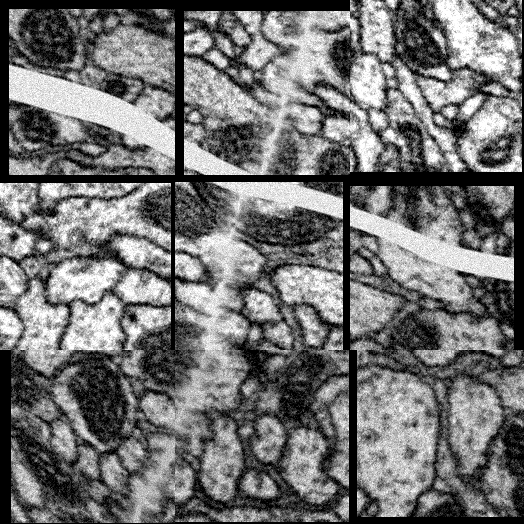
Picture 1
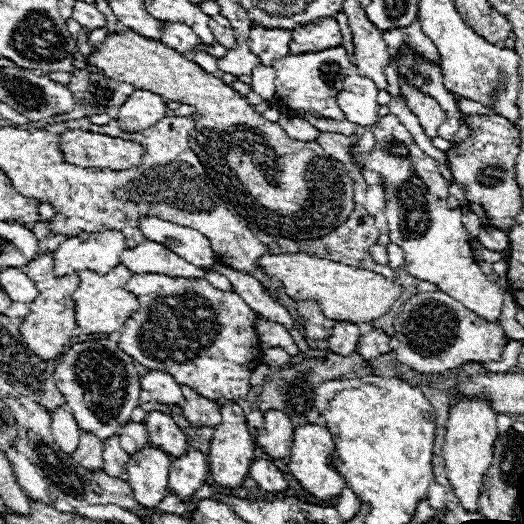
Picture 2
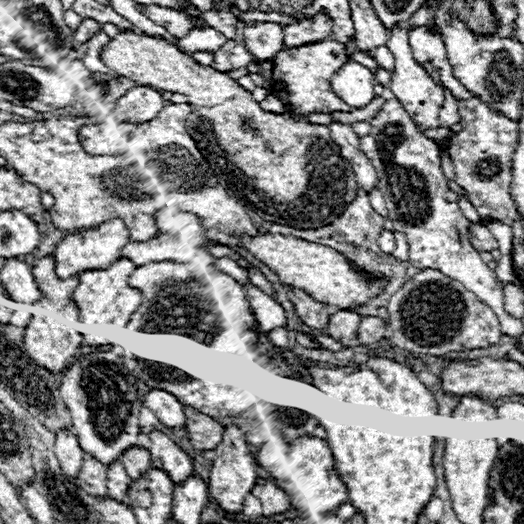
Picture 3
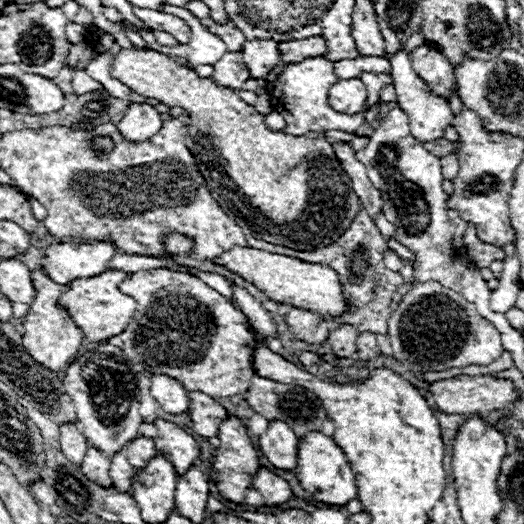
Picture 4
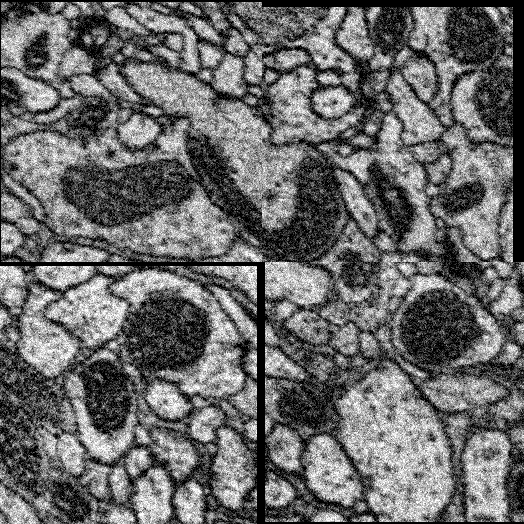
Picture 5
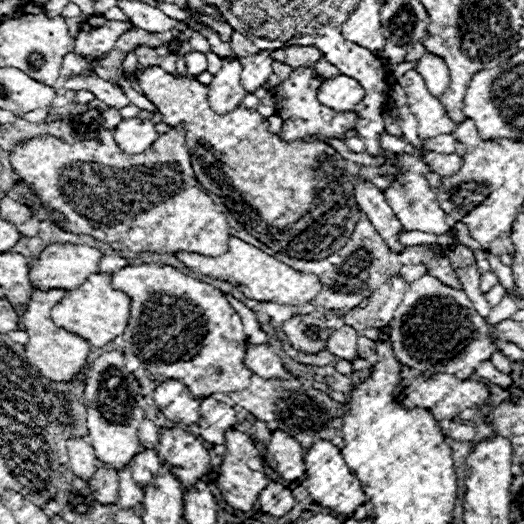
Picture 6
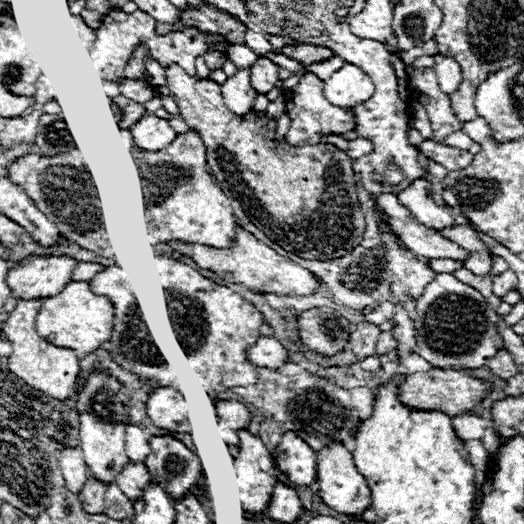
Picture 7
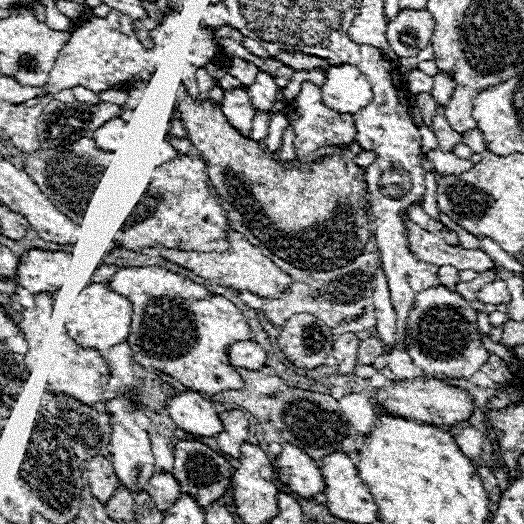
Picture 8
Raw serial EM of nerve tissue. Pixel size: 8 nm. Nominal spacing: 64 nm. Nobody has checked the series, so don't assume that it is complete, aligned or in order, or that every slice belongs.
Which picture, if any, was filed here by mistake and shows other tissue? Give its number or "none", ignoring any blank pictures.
none

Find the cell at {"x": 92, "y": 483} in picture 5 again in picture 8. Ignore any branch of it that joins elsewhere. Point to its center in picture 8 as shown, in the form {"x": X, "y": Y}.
{"x": 120, "y": 508}

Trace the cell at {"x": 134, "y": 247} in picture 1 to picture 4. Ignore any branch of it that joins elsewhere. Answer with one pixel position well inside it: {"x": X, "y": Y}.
{"x": 176, "y": 244}

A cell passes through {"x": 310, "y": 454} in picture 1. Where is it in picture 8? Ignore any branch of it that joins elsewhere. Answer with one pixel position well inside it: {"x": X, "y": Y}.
{"x": 348, "y": 498}

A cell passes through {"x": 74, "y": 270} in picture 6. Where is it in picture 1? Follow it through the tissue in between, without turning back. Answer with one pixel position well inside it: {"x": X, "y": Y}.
{"x": 88, "y": 280}

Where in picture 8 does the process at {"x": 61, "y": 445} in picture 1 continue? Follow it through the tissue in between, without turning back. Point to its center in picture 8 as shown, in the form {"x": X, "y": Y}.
{"x": 103, "y": 481}

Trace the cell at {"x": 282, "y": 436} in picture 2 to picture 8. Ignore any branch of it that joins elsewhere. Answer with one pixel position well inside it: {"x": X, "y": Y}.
{"x": 294, "y": 467}

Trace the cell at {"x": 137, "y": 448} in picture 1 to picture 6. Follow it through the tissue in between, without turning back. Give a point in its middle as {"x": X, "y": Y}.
{"x": 147, "y": 463}

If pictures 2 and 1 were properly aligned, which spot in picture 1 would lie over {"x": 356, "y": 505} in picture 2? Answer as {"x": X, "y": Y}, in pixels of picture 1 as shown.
{"x": 362, "y": 504}

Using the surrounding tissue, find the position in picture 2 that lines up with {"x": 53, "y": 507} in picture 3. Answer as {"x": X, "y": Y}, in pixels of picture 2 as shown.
{"x": 53, "y": 489}

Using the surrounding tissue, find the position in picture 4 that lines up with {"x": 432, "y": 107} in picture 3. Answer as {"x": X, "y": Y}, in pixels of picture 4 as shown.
{"x": 433, "y": 119}

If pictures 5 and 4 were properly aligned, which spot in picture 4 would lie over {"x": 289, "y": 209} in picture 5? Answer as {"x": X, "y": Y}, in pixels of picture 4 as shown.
{"x": 300, "y": 202}

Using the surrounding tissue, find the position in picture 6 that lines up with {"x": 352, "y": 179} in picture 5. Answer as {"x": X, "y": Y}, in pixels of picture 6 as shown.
{"x": 363, "y": 172}

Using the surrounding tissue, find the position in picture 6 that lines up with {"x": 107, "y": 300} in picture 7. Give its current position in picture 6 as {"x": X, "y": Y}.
{"x": 122, "y": 295}

